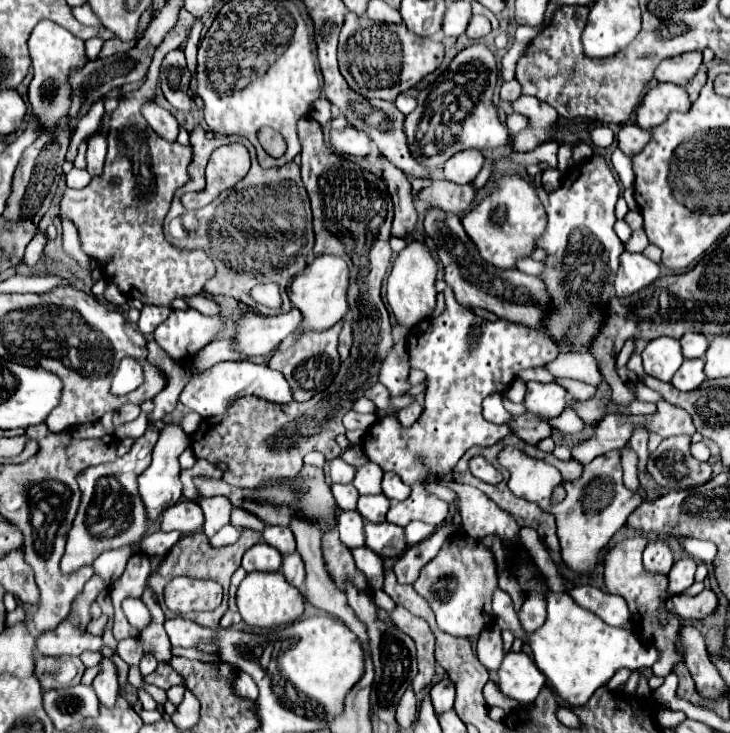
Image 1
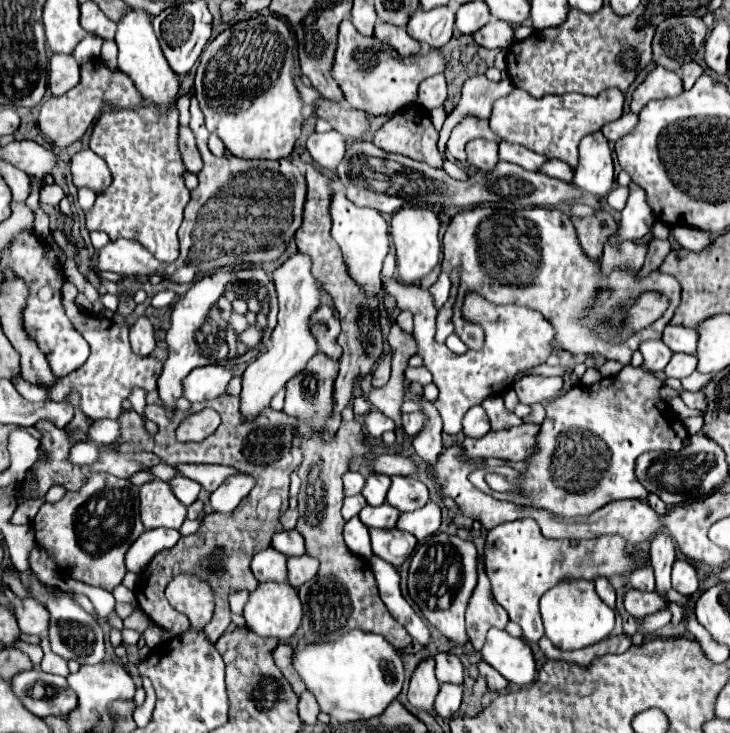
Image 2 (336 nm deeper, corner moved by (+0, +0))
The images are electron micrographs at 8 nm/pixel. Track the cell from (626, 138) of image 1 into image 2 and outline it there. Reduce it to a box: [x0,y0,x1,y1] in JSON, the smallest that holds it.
[602,113,638,143]

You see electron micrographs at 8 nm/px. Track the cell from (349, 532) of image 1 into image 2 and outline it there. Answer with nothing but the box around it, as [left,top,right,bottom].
[344,517,372,559]

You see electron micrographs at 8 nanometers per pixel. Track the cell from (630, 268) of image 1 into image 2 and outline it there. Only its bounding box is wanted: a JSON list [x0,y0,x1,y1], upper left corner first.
[610,183,656,247]

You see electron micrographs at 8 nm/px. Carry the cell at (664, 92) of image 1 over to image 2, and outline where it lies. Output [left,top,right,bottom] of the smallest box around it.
[630,67,682,113]

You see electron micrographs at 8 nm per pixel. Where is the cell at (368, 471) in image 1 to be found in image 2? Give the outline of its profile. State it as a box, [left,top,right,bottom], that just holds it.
[362,473,390,505]

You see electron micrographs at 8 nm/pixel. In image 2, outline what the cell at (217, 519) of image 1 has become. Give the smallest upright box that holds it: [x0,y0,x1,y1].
[210,475,254,513]

